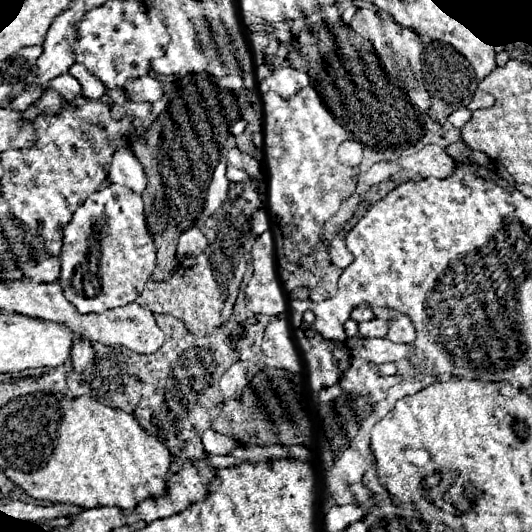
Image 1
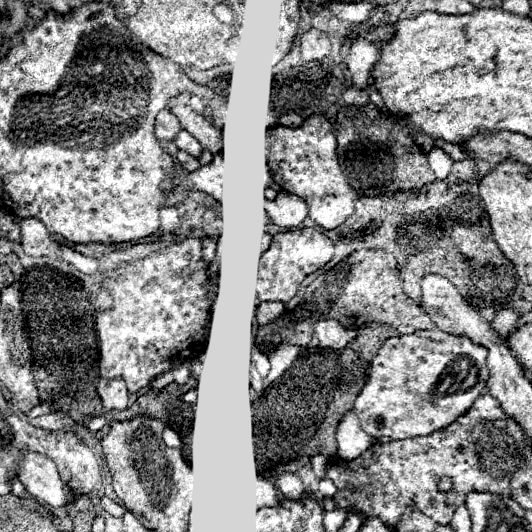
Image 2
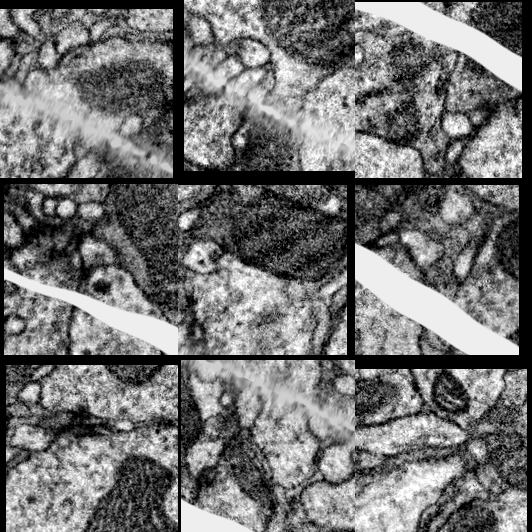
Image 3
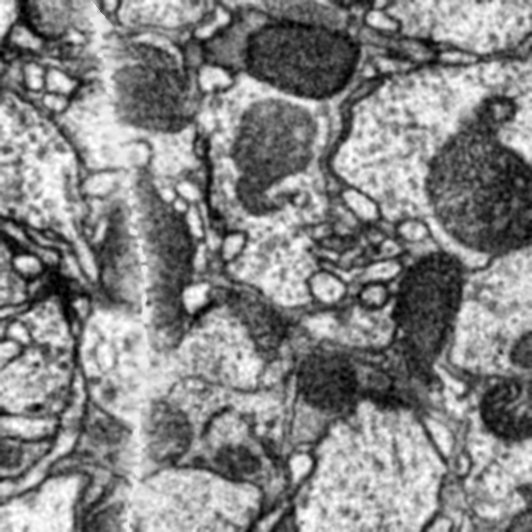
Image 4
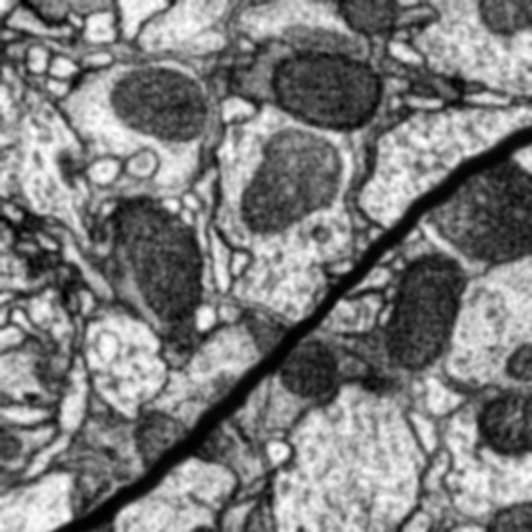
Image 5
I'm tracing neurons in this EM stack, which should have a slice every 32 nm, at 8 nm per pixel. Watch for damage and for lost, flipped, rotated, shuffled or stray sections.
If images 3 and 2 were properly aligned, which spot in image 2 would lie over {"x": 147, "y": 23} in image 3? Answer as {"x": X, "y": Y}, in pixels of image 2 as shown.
{"x": 92, "y": 470}

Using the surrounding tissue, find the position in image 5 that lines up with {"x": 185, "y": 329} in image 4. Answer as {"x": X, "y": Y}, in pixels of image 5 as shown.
{"x": 194, "y": 347}

